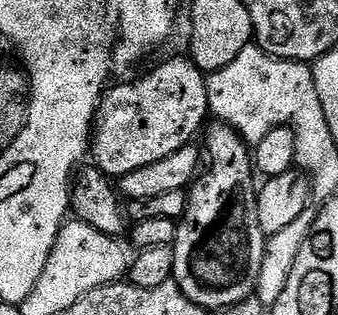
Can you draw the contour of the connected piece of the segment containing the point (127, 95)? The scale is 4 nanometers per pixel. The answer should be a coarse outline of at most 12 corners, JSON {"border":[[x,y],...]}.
{"border":[[184,58],[101,98],[90,158],[119,180],[193,141],[205,71]]}

